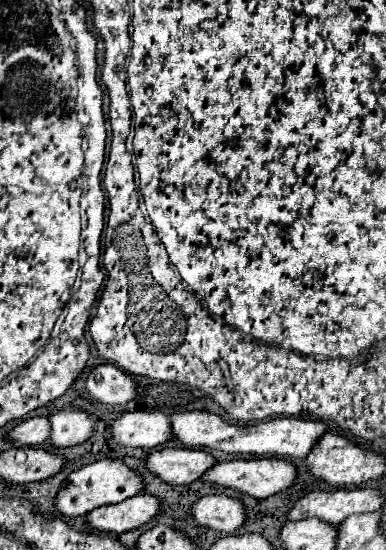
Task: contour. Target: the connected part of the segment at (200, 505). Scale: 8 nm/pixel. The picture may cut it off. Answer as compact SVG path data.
M224 494L202 496L192 504L190 516L198 526L206 526L222 534L234 534L244 524L244 506L240 500Z

